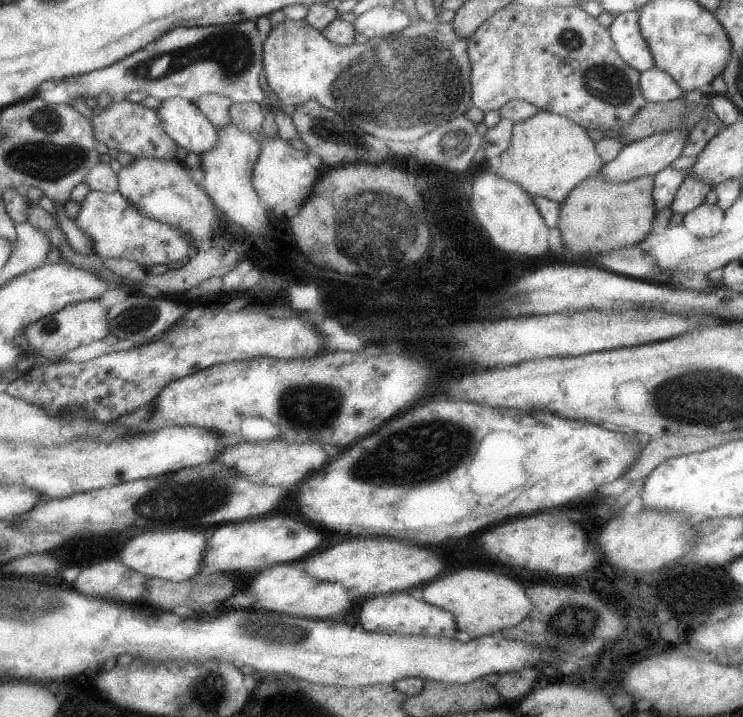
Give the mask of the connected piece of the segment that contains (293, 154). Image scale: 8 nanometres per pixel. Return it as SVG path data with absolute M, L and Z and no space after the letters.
M279 136L260 144L259 156L253 164L251 184L257 192L262 205L267 209L279 207L283 210L288 200L303 203L311 194L313 184L317 180L317 170L307 161L307 153L293 149L288 142Z

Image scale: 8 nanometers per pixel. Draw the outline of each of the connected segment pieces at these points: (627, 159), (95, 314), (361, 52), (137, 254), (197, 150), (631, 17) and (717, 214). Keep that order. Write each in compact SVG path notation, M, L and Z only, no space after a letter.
M685 130L656 132L651 136L627 143L613 160L605 162L599 168L597 174L601 174L603 180L607 180L607 182L627 182L642 176L653 176L661 169L669 167L669 164L681 155L681 148L685 144L687 134L688 132L685 132Z
M99 298L95 300L81 300L75 304L67 304L52 315L39 318L37 322L33 322L22 330L26 337L27 344L33 348L35 352L56 352L58 355L67 354L69 350L78 346L85 346L93 340L101 340L109 334L106 314L99 303Z
M285 18L262 41L262 69L269 90L278 96L286 109L306 100L316 100L363 132L383 141L413 142L448 120L463 115L472 106L470 62L466 48L467 39L459 38L451 23L418 19L397 34L339 46L329 42L322 30L311 28L305 19L292 21Z
M118 190L111 194L89 191L80 202L73 224L89 240L91 253L102 261L106 258L125 258L136 262L144 271L157 264L167 265L177 260L186 262L196 252L191 238L185 232L143 216Z
M169 97L161 99L156 110L161 128L187 153L200 155L217 144L216 128L192 101Z
M638 11L619 13L613 16L608 30L619 58L637 72L643 72L654 66L654 60L647 43L641 38L638 20Z
M704 202L686 212L683 215L682 223L689 234L699 237L712 237L721 229L723 217L723 211L717 205Z

